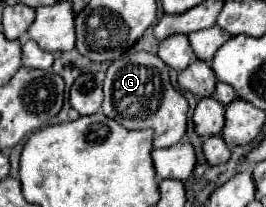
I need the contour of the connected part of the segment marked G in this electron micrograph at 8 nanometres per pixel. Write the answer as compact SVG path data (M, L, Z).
M126 52L114 60L104 78L102 112L128 130L154 130L154 148L182 140L188 124L188 100L172 86L168 66L152 52Z

